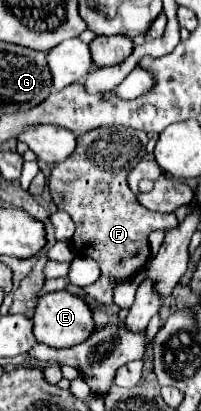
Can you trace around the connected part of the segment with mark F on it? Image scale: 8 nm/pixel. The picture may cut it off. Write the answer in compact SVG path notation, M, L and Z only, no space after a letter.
M128 127L94 129L92 133L78 137L76 153L72 153L68 161L56 165L48 179L52 201L60 211L70 211L70 217L76 223L76 233L72 237L76 255L90 257L100 265L100 279L84 287L84 293L100 305L112 305L114 287L132 279L146 267L150 259L150 231L178 225L174 213L146 209L128 187L128 173L144 157L148 143L146 135L144 139L138 139L136 135L138 131Z

